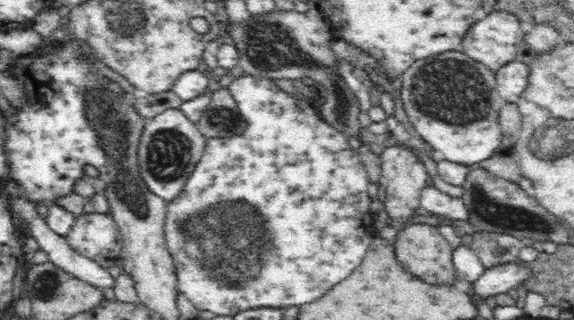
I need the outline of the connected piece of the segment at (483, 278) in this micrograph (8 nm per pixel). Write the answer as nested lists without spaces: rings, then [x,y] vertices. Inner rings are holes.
[[[521,260],[511,262],[511,264],[501,264],[501,266],[485,270],[475,282],[467,284],[473,288],[471,292],[467,290],[467,294],[471,296],[473,302],[487,300],[489,296],[507,294],[511,288],[521,284],[527,276],[529,276],[529,270],[521,266]]]

